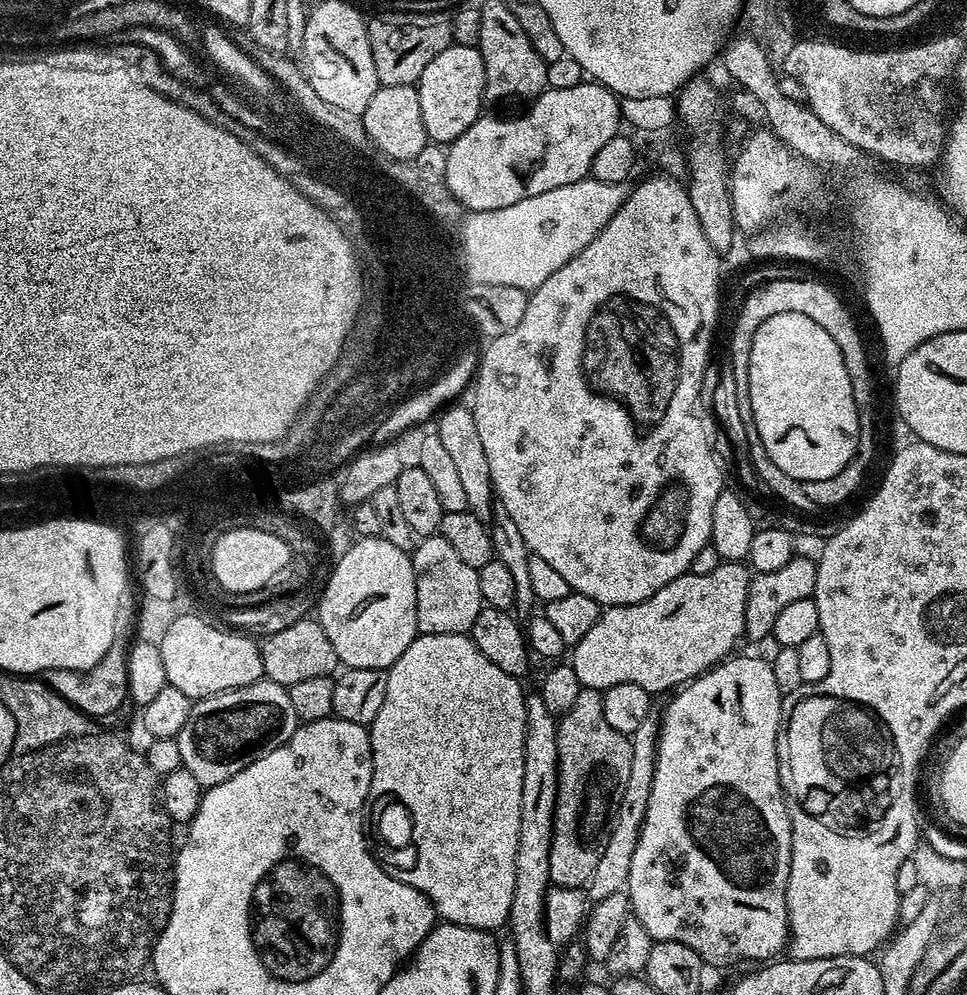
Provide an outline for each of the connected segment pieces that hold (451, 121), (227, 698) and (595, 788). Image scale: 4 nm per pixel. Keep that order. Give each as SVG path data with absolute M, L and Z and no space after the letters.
M455 42L449 44L446 50L442 50L442 54L438 54L438 58L432 59L430 66L426 66L426 70L422 70L422 78L415 85L415 90L418 94L418 106L422 114L422 126L426 130L429 141L433 145L436 143L447 146L452 141L457 140L475 120L481 119L480 103L485 103L486 100L484 67L482 66L482 54L479 47L471 48Z
M261 678L241 688L197 699L190 718L186 718L186 726L182 726L175 740L182 754L183 768L198 778L201 789L207 790L226 782L226 778L234 778L238 770L246 770L262 754L290 742L297 726L287 687Z
M581 687L577 701L574 706L570 706L568 712L559 717L556 729L558 730L558 802L554 806L554 830L552 831L552 841L550 842L550 878L552 884L557 888L584 888L588 879L594 874L598 862L602 859L602 850L606 850L606 842L610 842L610 830L612 829L612 819L616 817L616 811L620 808L622 794L630 782L630 758L632 757L632 742L629 737L622 735L610 722L606 722L606 713L602 710L603 691L599 688Z

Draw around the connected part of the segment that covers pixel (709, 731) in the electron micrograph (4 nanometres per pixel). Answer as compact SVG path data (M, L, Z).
M736 654L727 660L721 660L716 667L708 669L695 680L683 685L671 697L673 700L669 702L668 709L664 712L664 720L659 721L660 735L656 746L654 782L650 786L650 806L646 806L646 822L642 826L638 847L634 850L634 859L630 862L630 878L626 889L635 919L640 920L642 926L646 926L653 941L682 942L682 946L690 946L690 950L694 950L694 954L698 954L698 958L702 958L705 965L712 967L713 964L716 968L736 964L739 960L771 961L785 951L788 943L786 882L790 878L792 827L788 807L784 801L784 791L780 785L780 767L776 749L780 733L782 695L778 690L771 664L762 662L751 654L740 655Z

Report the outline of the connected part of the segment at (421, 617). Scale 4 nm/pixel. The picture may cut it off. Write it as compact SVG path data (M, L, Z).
M439 534L435 536L425 536L415 545L411 553L412 569L416 578L416 627L425 636L430 634L458 634L459 632L471 633L474 622L478 618L480 609L485 607L482 598L482 590L478 590L478 571L475 568L466 566L462 558L458 558L458 553L446 538Z

